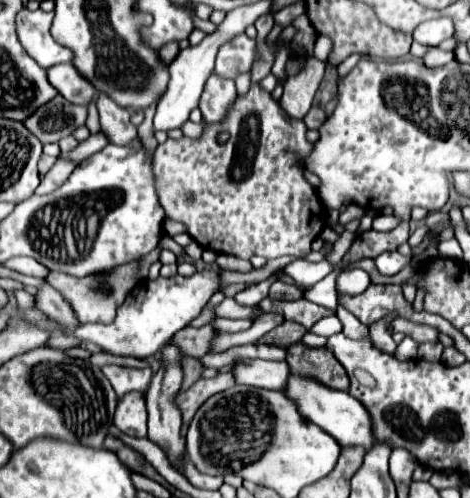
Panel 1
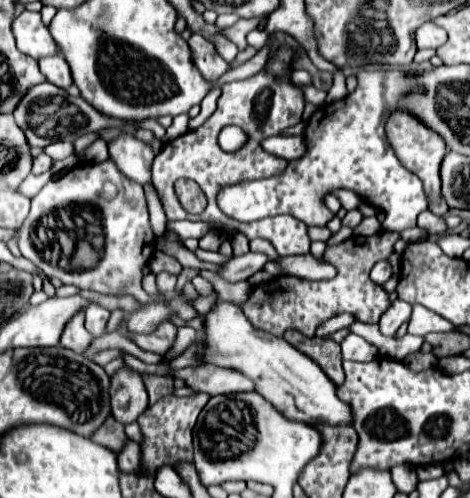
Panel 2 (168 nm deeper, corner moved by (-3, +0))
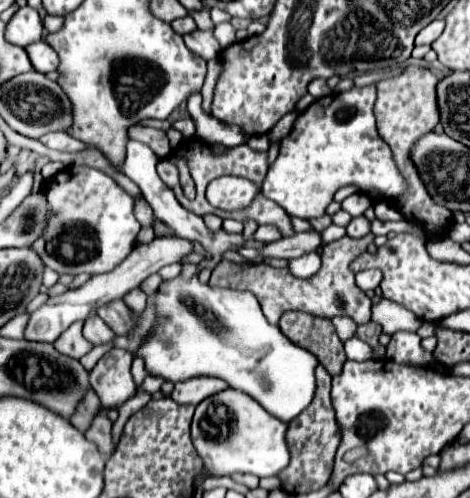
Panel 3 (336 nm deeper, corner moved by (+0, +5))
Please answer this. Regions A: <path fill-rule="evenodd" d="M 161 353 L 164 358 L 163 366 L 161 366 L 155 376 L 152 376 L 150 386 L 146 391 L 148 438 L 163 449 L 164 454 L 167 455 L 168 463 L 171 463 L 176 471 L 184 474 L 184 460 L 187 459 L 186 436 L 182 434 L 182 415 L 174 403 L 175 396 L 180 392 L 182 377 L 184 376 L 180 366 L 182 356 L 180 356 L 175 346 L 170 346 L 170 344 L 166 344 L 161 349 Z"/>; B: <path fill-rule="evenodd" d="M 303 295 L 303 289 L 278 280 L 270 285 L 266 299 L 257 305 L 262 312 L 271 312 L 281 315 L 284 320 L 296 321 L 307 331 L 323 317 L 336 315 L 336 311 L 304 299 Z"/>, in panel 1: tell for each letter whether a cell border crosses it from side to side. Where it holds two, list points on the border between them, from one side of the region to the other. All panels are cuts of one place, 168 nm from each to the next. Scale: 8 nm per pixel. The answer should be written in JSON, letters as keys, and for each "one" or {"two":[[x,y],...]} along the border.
{"A":"one","B":{"two":[[268,296],[278,299],[302,298]]}}

